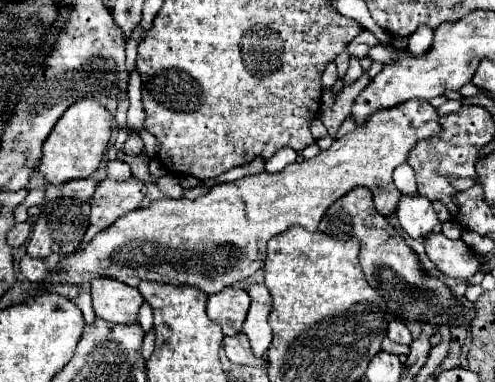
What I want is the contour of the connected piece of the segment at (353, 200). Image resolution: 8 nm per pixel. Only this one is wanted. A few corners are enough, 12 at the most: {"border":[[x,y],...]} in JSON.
{"border":[[355,187],[319,231],[361,239],[365,279],[393,313],[467,329],[445,283]]}

